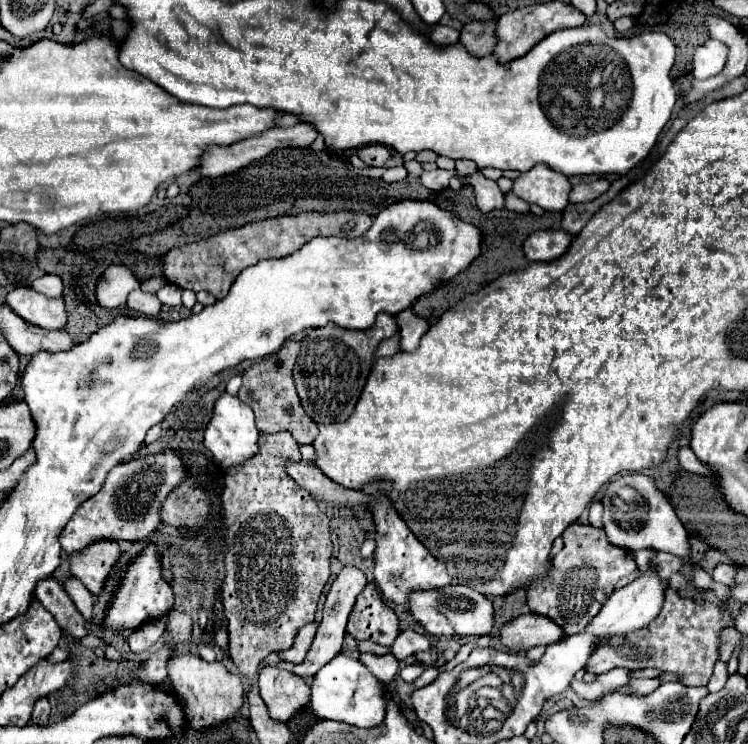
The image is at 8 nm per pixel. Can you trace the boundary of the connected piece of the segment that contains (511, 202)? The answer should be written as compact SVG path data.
M509 192L508 194L505 195L505 208L509 211L523 214L526 214L528 213L528 211L530 211L530 206L529 210L528 210L528 204L526 204L525 208L524 201L521 198L518 198L512 192Z

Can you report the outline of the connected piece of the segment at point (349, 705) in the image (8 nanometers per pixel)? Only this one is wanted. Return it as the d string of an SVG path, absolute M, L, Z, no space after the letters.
M336 654L316 676L312 682L312 696L308 704L308 712L314 712L322 720L336 720L346 722L358 728L372 728L384 720L388 708L388 696L392 694L390 688L380 682L358 658Z

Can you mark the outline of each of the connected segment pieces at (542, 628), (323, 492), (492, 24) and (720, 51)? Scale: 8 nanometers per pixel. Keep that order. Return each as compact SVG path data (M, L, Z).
M530 612L506 622L500 630L500 642L512 652L520 654L532 646L552 644L562 634L564 632L560 630L560 626L556 626L550 618Z
M304 460L288 464L286 470L302 488L306 488L320 502L326 502L330 506L340 506L340 504L346 504L346 506L368 504L368 506L372 506L372 500L374 500L372 496L368 496L360 490L350 490L350 488L344 488L344 486L332 482L316 466L310 466Z
M496 20L470 22L464 26L460 42L476 56L486 56L496 46Z
M708 38L702 46L696 48L696 54L692 60L692 76L696 80L712 78L724 68L726 56L728 56L728 48L722 42Z

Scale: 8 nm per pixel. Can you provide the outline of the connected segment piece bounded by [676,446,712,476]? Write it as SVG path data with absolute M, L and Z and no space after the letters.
M680 446L678 448L676 460L686 472L696 472L696 474L702 474L702 476L710 476L712 474L708 468L704 468L704 464L700 464L700 460L694 458L694 452L688 446Z

